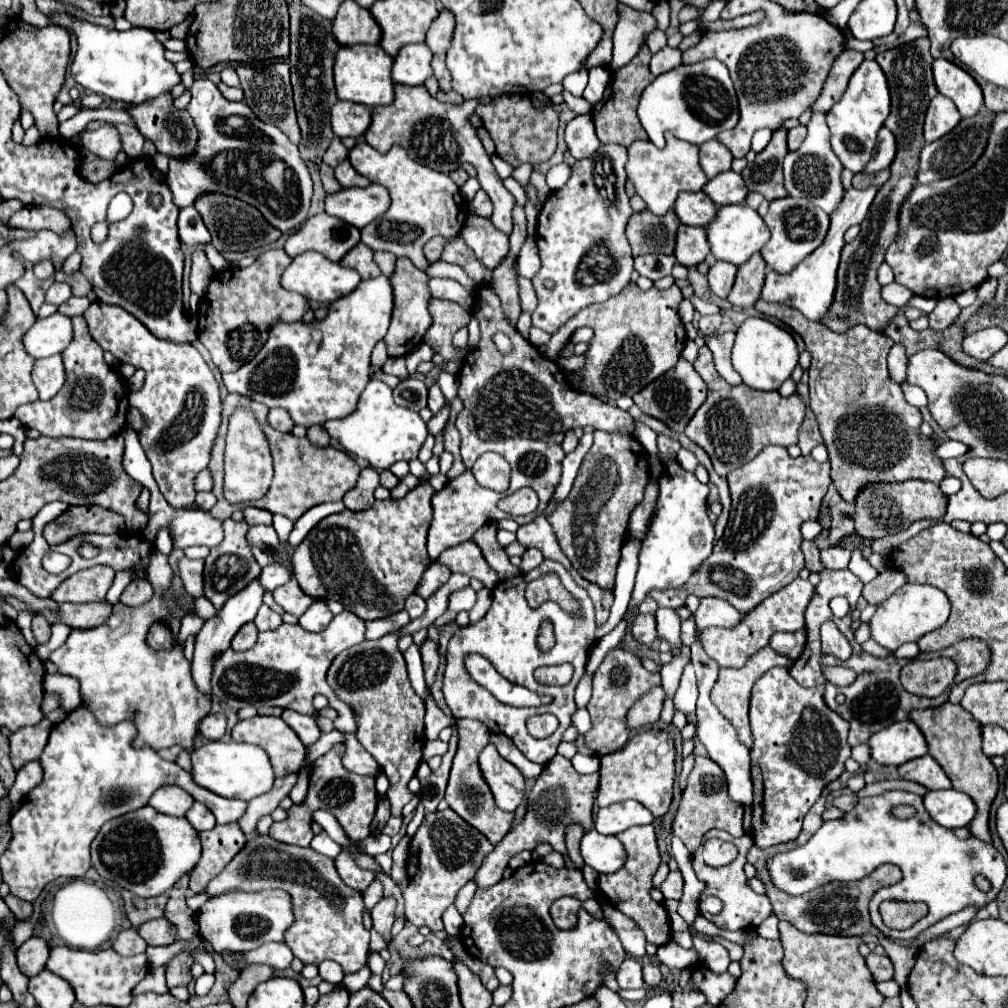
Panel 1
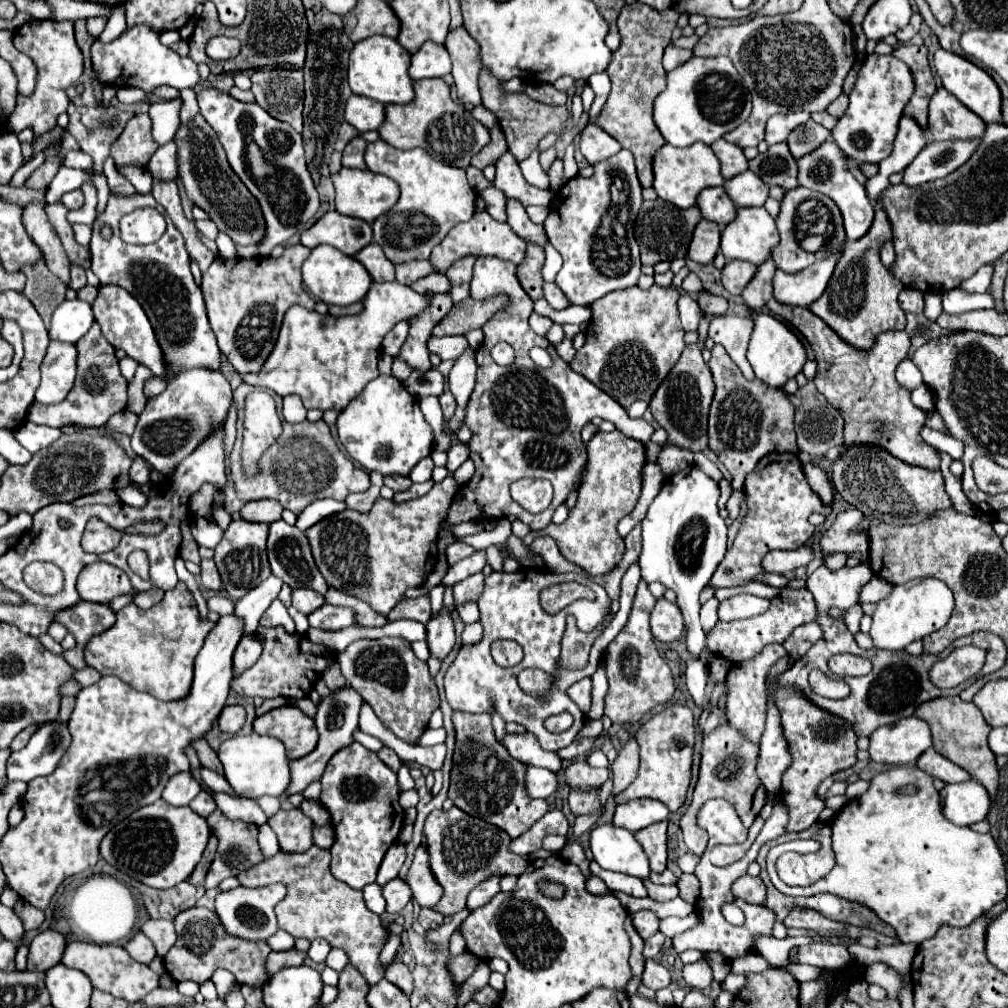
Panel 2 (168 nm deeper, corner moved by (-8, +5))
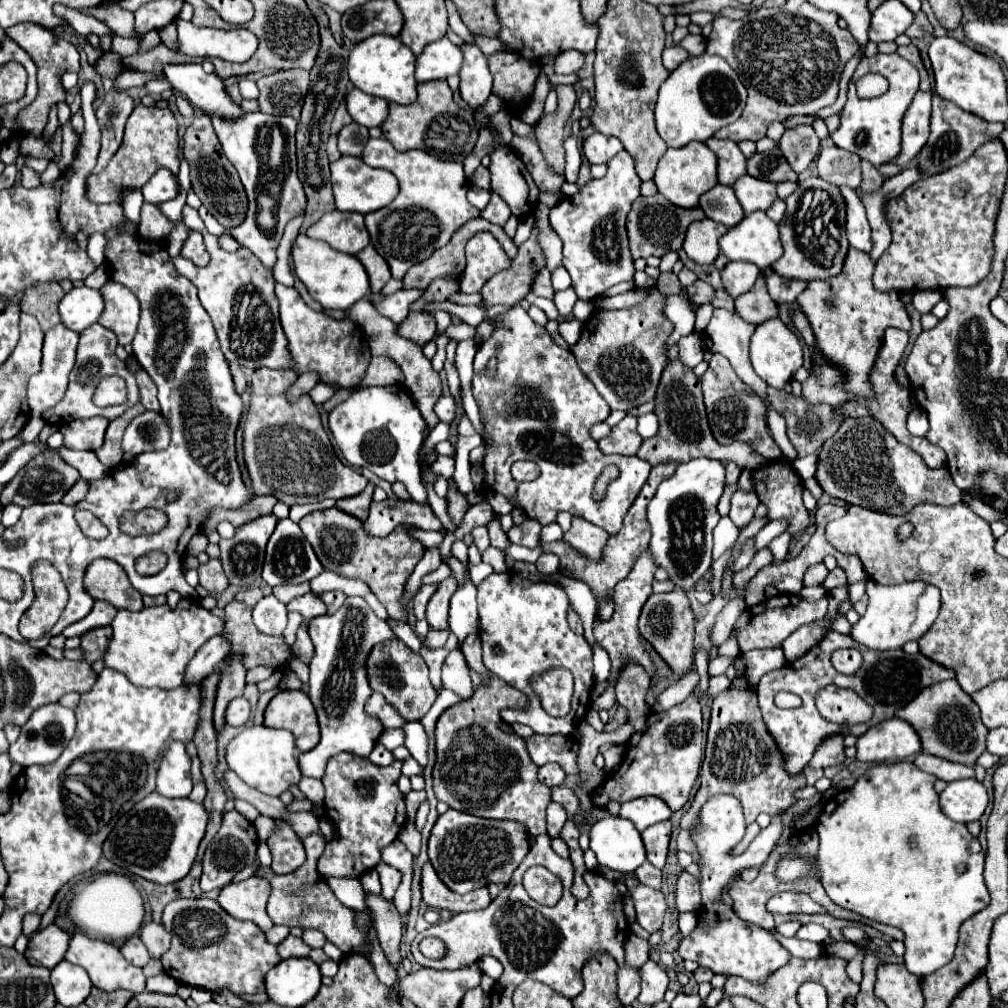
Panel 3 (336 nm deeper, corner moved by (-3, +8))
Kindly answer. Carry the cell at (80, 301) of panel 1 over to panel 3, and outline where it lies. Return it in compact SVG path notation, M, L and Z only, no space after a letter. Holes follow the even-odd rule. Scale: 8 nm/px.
M102 265L102 267L98 267L92 275L88 275L88 277L84 279L84 285L86 285L86 287L92 287L92 289L100 289L106 281L108 281L108 271L106 271L106 265Z

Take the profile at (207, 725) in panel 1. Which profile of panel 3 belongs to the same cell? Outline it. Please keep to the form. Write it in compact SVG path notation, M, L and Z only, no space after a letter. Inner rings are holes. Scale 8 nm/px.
M236 697L230 701L228 709L226 709L226 725L232 727L242 727L250 717L250 705L244 697Z

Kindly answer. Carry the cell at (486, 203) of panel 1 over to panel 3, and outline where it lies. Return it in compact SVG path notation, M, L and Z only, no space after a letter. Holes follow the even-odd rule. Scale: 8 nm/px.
M490 193L492 197L490 197L490 203L486 205L486 209L480 213L486 221L490 221L490 223L496 223L496 225L504 225L506 221L508 221L508 217L510 217L510 209L508 209L508 203L500 197L500 195L496 195L496 193Z

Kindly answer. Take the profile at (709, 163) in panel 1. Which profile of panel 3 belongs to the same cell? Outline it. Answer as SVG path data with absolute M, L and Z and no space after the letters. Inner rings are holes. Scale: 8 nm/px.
M710 137L706 145L718 157L718 183L732 185L738 177L746 173L746 157L734 141L720 141L716 137Z

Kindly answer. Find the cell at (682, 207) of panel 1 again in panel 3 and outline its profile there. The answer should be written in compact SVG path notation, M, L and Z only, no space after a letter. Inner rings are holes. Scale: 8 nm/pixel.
M720 183L712 191L704 193L704 197L700 197L700 207L704 209L708 219L718 221L726 227L740 223L744 217L744 211L742 211L734 191Z

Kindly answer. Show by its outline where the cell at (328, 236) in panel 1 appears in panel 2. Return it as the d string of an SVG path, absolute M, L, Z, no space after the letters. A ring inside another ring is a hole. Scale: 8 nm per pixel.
M327 212L307 232L301 234L301 244L307 248L329 244L349 256L355 256L369 242L371 242L371 224L367 224L361 218L343 216L339 212Z

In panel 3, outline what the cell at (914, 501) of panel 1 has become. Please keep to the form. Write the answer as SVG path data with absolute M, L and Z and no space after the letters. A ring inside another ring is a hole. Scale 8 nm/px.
M874 417L846 419L840 429L822 445L816 479L820 487L830 495L838 497L850 505L860 505L864 509L872 509L886 515L906 515L920 503L936 503L936 505L956 505L962 501L962 489L958 489L946 467L930 469L910 447L898 443Z

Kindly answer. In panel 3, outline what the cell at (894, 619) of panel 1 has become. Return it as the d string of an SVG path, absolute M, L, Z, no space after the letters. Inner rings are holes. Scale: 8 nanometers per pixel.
M872 579L866 585L866 593L868 593L868 609L864 613L864 617L860 617L860 621L852 627L850 637L870 649L880 649L880 651L888 651L888 649L900 649L904 643L920 639L936 621L938 613L940 613L940 591L938 587L926 583L926 581L910 581L910 583L898 583L898 585L876 585Z

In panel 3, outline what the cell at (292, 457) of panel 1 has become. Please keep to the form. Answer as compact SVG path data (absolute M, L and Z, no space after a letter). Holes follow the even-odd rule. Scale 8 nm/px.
M256 369L250 381L250 405L248 405L248 417L244 423L244 463L246 471L252 481L254 495L274 495L278 501L286 503L288 507L296 503L318 503L328 497L342 499L362 493L368 479L360 473L356 473L352 467L344 465L328 439L328 433L324 431L320 423L318 409L312 405L310 397L304 395L298 403L286 405L284 391L288 385L296 381L296 375L290 371L274 371L274 369Z

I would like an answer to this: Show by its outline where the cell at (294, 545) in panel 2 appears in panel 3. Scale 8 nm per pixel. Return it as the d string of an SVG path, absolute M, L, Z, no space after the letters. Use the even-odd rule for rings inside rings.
M280 519L270 541L266 547L266 561L264 561L264 571L262 571L262 579L268 585L284 585L284 583L304 583L304 581L312 581L316 575L320 575L324 571L324 567L320 565L320 561L316 559L310 543L306 541L304 533L300 531L298 523L290 521L290 519Z

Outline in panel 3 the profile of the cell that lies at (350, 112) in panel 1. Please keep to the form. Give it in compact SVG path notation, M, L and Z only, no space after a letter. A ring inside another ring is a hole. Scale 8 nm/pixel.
M352 89L346 95L346 107L350 117L364 127L380 127L388 115L388 101L372 97L360 89Z

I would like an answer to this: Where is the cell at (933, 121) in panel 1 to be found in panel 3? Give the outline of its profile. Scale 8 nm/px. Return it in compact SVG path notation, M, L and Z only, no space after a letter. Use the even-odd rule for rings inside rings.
M932 93L932 131L930 131L930 139L924 145L924 149L918 153L918 167L924 173L924 177L942 173L958 163L962 163L964 159L968 159L984 141L990 141L994 137L1000 135L1002 125L1000 123L988 123L972 113L962 111L960 107L952 105L950 101L944 101L942 97L936 97L936 93Z

